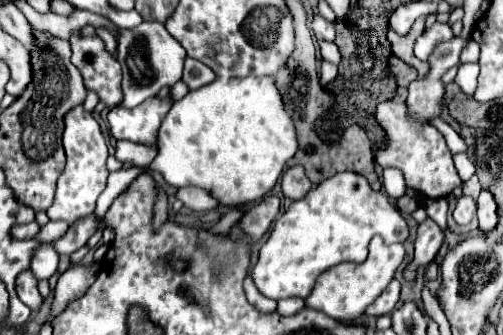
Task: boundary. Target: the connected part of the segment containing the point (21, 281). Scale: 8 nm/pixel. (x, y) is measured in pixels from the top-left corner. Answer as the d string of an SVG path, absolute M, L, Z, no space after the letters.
M25 271L19 275L17 279L17 295L19 299L31 309L31 311L39 311L41 309L41 303L43 303L43 297L37 289L37 279L33 277L31 271Z

